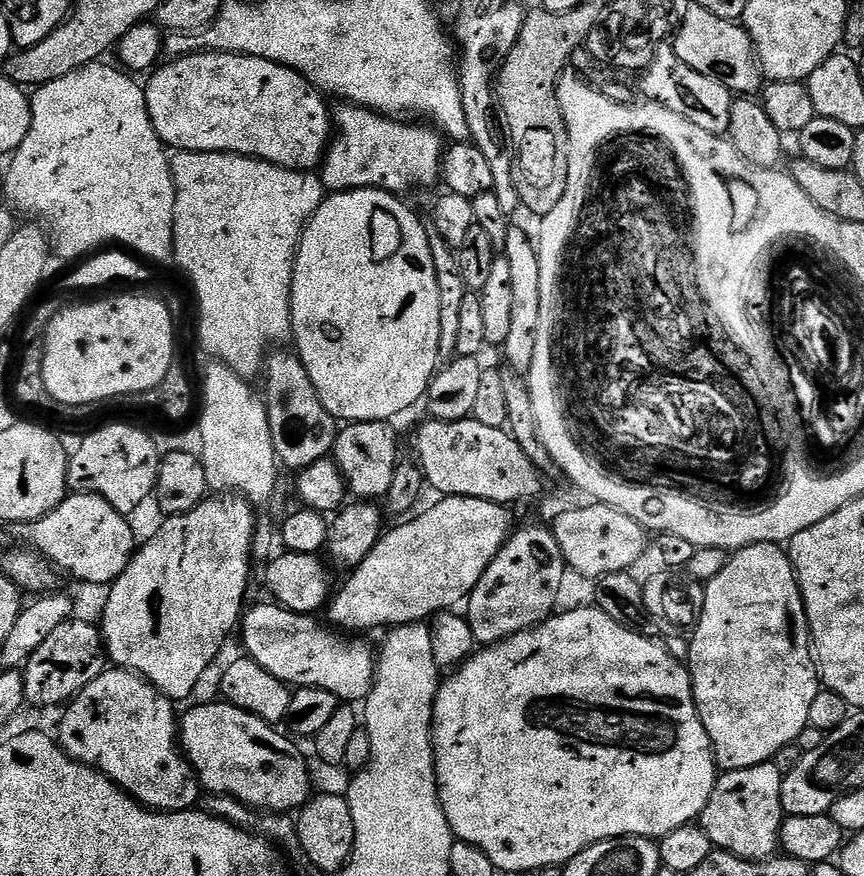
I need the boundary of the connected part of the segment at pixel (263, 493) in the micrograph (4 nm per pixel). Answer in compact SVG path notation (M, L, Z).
M214 360L206 370L204 376L204 392L202 388L200 421L198 427L201 432L202 450L200 453L209 491L216 494L237 494L248 500L253 507L266 505L272 498L278 482L277 472L280 466L273 446L273 436L270 434L267 405L254 392L245 377L237 375L235 371L223 361Z

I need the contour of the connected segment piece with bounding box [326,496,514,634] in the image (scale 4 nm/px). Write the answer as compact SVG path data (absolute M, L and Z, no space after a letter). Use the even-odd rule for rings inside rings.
M445 496L437 501L433 508L426 509L424 513L421 511L389 527L374 550L366 554L364 561L347 573L348 581L341 586L340 593L338 588L327 605L326 620L329 625L348 634L368 634L364 632L371 628L387 629L389 626L428 622L439 613L455 609L455 604L463 605L467 601L482 574L486 574L486 566L494 562L498 550L502 550L514 531L512 516L508 513L511 511L503 504L486 502L482 498Z

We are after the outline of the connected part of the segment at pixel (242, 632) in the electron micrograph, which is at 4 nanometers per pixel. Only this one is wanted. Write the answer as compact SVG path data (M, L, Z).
M275 602L256 604L243 613L238 625L238 636L244 639L247 659L258 662L262 670L274 674L282 683L298 688L321 688L330 690L342 702L363 702L367 700L372 689L372 679L376 676L374 648L364 638L349 638L339 631L333 630L327 623L316 621L317 617L302 612L292 612L289 608L281 608Z

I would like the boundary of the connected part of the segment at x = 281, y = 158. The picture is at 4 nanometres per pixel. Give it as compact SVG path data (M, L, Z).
M196 50L191 54L169 59L167 62L169 64L161 63L147 77L147 79L149 78L148 84L146 80L143 90L146 94L146 106L150 110L150 122L154 122L154 130L158 134L158 138L169 149L182 152L229 152L239 156L253 156L255 160L265 160L295 172L310 172L321 167L324 154L328 151L329 143L334 135L334 116L330 108L328 112L328 104L324 101L327 100L325 93L314 87L301 72L296 72L284 64L276 64L266 58L240 56L237 52L213 52L211 50Z

